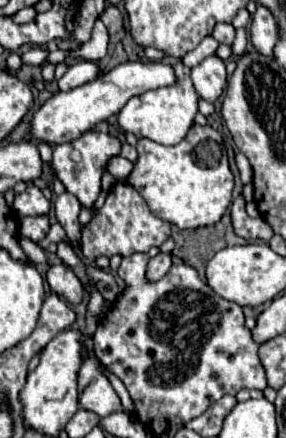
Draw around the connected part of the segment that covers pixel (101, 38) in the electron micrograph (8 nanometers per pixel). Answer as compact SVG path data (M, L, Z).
M96 20L90 42L72 50L70 56L80 58L80 60L88 60L88 62L98 62L106 56L106 48L108 48L108 30L102 24L102 20Z

